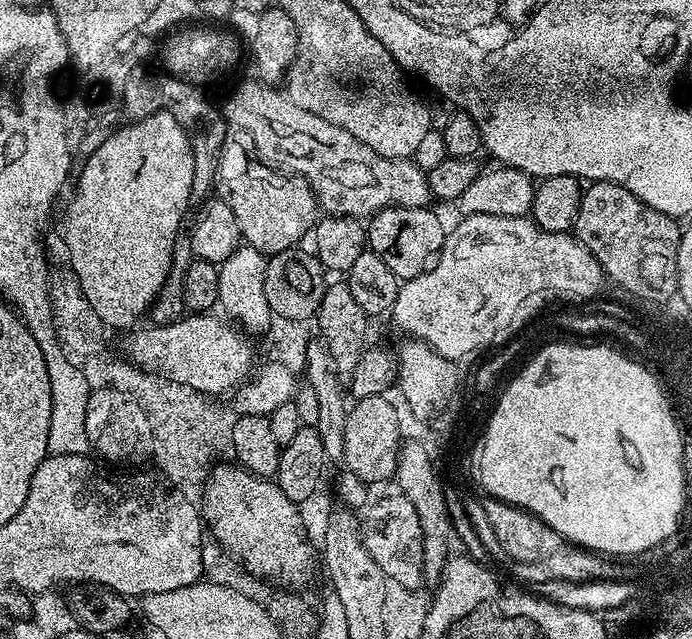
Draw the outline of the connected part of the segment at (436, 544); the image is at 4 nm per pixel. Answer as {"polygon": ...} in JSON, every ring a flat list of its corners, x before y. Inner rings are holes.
{"polygon":[[412,438,405,439,400,446,396,459,395,481,398,482,399,491,414,505,418,513,419,525,422,526,423,548,421,550,420,563,423,577,433,582,439,581,453,553,454,528,448,514,449,501,441,495,439,483,435,481,431,472,428,454,424,446]]}

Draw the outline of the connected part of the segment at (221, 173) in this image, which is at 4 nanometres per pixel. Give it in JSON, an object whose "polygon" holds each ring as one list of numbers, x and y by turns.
{"polygon":[[237,131,224,139,222,154,218,158,215,191,218,193,219,199,224,200,226,206,230,206,230,210,234,210,234,218,238,218,243,243,265,254,284,252,288,248,297,247,301,243,300,239,307,232,309,235,310,229,318,220,316,195,306,182,306,178,289,174,287,171,277,168,262,159,260,153,256,151,255,142,247,132]]}

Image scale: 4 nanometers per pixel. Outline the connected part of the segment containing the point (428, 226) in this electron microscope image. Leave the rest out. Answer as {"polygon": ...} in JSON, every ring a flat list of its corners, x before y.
{"polygon":[[393,204,381,208,367,225,367,247,378,253,382,262,386,262,386,266,394,270,401,282,429,272,438,262,440,251,444,248,446,227,432,211,431,207,407,208,401,204]]}

